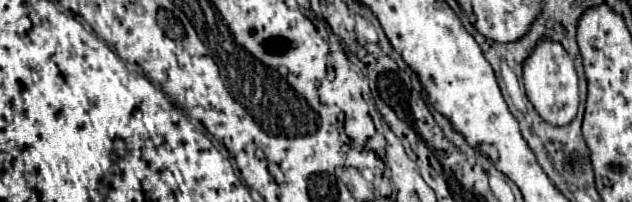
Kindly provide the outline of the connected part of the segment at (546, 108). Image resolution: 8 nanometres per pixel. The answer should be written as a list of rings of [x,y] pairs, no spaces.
[[[541,41],[523,65],[523,83],[527,83],[527,97],[537,113],[551,125],[567,125],[579,107],[577,73],[571,57],[555,41]]]

